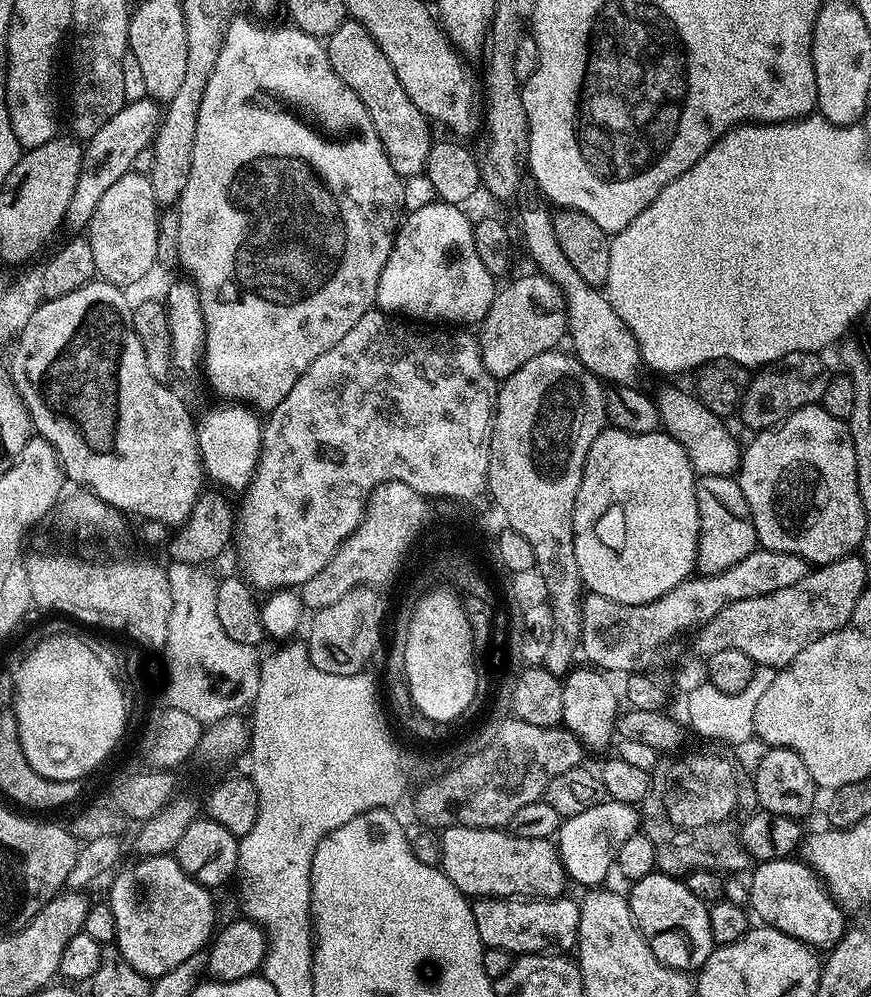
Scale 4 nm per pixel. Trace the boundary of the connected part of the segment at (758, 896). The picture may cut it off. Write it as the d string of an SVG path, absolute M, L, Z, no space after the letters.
M765 860L755 865L756 873L755 868L751 873L751 911L756 911L769 928L777 928L782 934L793 936L795 940L817 950L831 949L833 944L837 944L844 937L845 909L832 899L832 893L824 887L824 881L807 863L797 860Z

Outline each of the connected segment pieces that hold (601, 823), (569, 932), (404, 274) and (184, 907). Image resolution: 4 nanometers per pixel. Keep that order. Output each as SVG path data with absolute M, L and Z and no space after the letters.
M607 799L598 806L592 806L582 814L567 817L556 835L557 852L564 864L565 873L584 886L599 887L606 876L611 874L622 843L639 829L640 819L637 809L626 803Z
M480 898L472 904L474 914L474 926L478 926L478 938L484 943L485 948L501 948L513 954L548 954L555 950L560 954L568 954L575 949L576 935L578 934L578 922L580 921L580 905L574 899L569 898Z
M443 202L431 203L414 209L412 213L409 211L403 217L396 239L392 242L390 258L378 278L375 307L385 314L413 316L416 320L449 320L452 326L475 325L483 321L488 307L492 305L494 277L486 270L486 266L482 266L482 258L478 258L472 237L474 224L471 219L468 221L465 209Z
M175 855L145 856L137 861L133 868L121 867L111 877L112 889L108 892L106 903L114 916L116 947L120 949L126 962L134 966L134 970L138 970L143 976L155 978L186 962L190 954L201 951L213 939L214 929L217 927L216 908L212 905L213 893L188 876L186 870L178 866Z

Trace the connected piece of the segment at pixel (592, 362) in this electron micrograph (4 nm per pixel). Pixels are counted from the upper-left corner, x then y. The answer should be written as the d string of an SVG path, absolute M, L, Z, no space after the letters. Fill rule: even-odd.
M525 177L520 184L516 204L520 212L520 228L524 244L531 260L537 266L535 269L541 275L547 276L564 292L567 300L568 336L570 341L572 340L570 346L574 355L602 382L618 385L636 384L639 381L639 368L642 368L643 363L637 339L610 306L607 295L583 281L578 275L578 270L567 261L566 254L563 253L554 233L553 213L546 210L547 205L538 195L532 177Z

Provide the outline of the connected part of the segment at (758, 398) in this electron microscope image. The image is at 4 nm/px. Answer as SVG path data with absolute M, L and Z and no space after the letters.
M795 352L777 360L775 364L761 367L748 383L748 389L740 403L739 419L744 419L745 426L752 428L753 433L763 432L790 418L794 410L802 410L808 404L820 404L830 379L830 371L820 359L815 352Z

